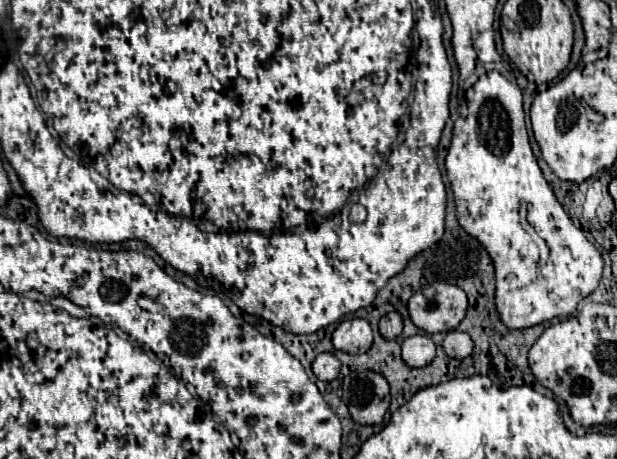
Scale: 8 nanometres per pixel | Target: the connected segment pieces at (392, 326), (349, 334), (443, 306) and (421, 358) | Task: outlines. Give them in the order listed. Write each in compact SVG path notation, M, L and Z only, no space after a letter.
M388 312L382 320L380 320L380 334L384 338L398 338L402 334L402 316L398 312Z
M362 318L344 320L332 334L332 344L336 350L348 354L364 354L372 346L372 328Z
M434 282L418 292L408 302L412 322L428 334L454 330L468 310L468 298L456 284Z
M426 334L410 336L402 342L402 360L412 368L422 368L430 364L436 356L436 346Z

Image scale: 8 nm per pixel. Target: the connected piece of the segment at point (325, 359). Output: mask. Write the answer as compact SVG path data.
M322 352L322 354L318 354L316 360L312 362L312 372L316 374L318 380L330 382L330 380L334 380L334 378L338 376L338 372L340 372L340 360L338 360L334 354L330 354L330 352Z

